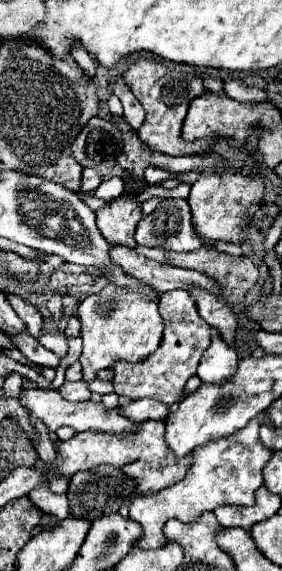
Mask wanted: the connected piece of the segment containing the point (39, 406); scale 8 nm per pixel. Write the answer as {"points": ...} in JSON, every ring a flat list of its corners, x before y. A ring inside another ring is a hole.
{"points":[[21,390,19,394,19,402,23,408,27,408,33,416,37,416,39,420,43,420,47,424,47,428,53,432,59,426,71,426,75,432,83,432,83,430,93,430,93,432,115,432,115,434,123,434,123,432,133,432,139,424,129,422,127,418,119,416,117,408,111,412,105,412,103,404,95,404,91,400,87,402,67,402,63,400,63,396,59,396,59,392,53,390]]}

